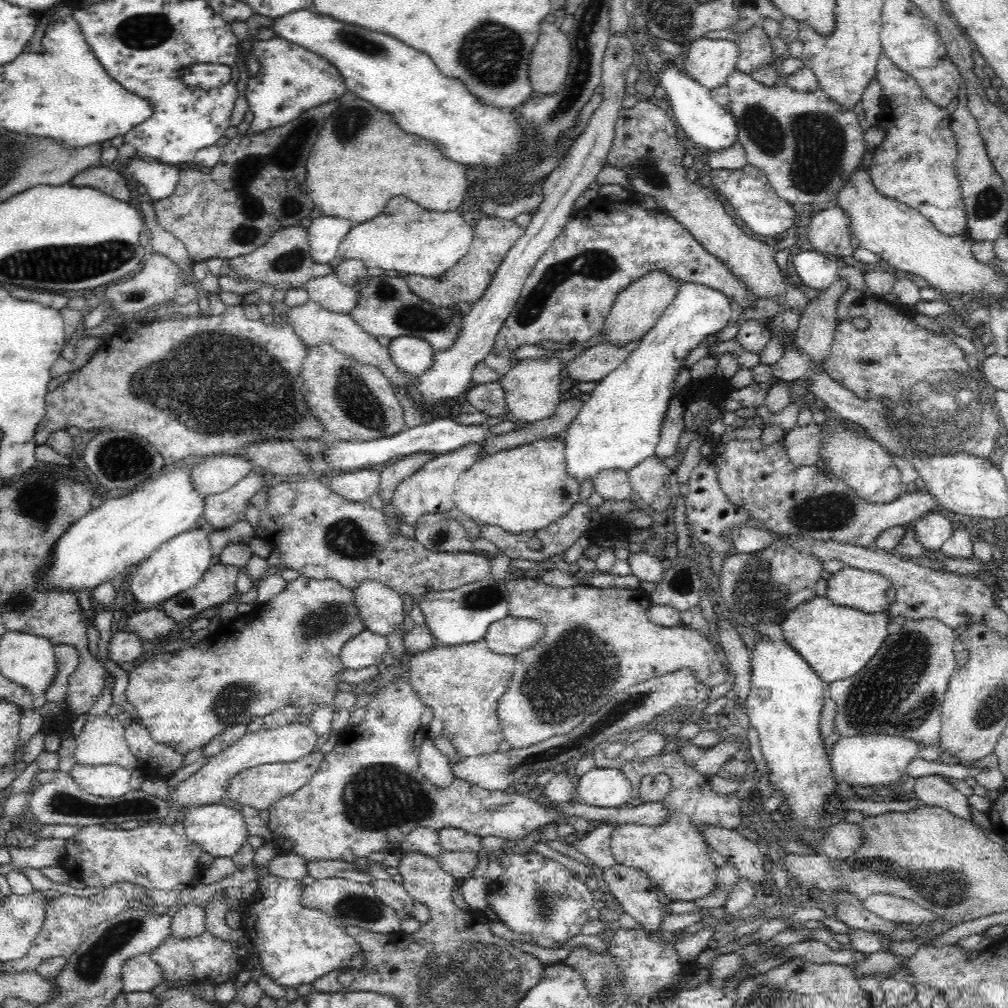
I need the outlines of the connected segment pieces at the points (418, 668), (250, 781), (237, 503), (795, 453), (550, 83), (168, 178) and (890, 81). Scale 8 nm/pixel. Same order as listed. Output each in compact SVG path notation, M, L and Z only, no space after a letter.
M484 639L456 646L436 644L430 650L410 655L410 685L424 705L432 707L434 717L443 723L445 738L452 742L460 757L496 753L504 740L496 707L508 688L508 680L512 680L515 656L492 652Z
M316 750L300 758L300 760L296 760L296 762L264 764L244 770L228 782L226 793L228 793L228 798L242 804L242 806L253 806L258 811L266 810L280 797L292 794L302 786L307 785L312 780L312 776L319 772L319 767L323 764L324 758L325 755Z
M250 472L228 491L206 497L202 518L216 531L230 528L236 524L236 518L240 510L244 510L247 502L257 492L270 486L272 485L264 483L264 477Z
M814 420L803 427L796 425L786 432L782 441L792 464L816 465L821 449L821 425Z
M546 19L540 24L540 34L538 42L534 44L534 50L530 56L532 68L530 68L530 85L532 85L535 95L556 94L564 84L568 76L568 66L570 64L570 42L567 33L560 30L559 22Z
M134 156L122 168L127 176L146 186L152 202L170 196L179 179L179 170L176 167L156 161L149 162L146 157Z
M880 54L876 62L876 80L881 86L882 120L885 122L885 137L876 147L868 169L874 188L886 198L895 198L900 203L918 210L934 227L945 236L964 234L968 237L968 219L961 195L957 170L957 144L951 129L951 115L946 108L934 106L924 96L923 90L907 72L900 70L886 55Z

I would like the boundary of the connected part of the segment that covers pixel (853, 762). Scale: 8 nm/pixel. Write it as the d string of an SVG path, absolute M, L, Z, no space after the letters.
M869 736L841 737L832 748L831 769L837 780L851 786L876 787L889 785L905 775L906 768L915 760L920 752L918 742L900 736Z

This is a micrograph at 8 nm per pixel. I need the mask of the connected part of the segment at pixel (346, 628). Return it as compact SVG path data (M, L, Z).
M300 575L296 579L292 578L292 581L285 582L268 602L256 604L251 612L246 615L238 614L228 624L220 624L211 635L195 645L174 652L163 651L152 655L135 670L129 672L126 697L134 707L138 721L150 732L150 737L154 742L172 747L174 751L178 751L178 753L185 756L189 752L207 746L208 742L232 726L238 724L249 725L254 716L263 720L267 715L279 710L279 708L290 707L291 705L298 708L300 712L304 707L310 705L314 707L333 707L334 698L339 692L338 684L342 684L340 680L336 679L336 676L346 670L346 667L340 661L340 650L350 638L354 638L356 634L360 634L360 632L367 629L364 621L358 615L358 607L356 607L352 596L354 596L354 593L352 593L351 589L342 586L335 580L316 580Z

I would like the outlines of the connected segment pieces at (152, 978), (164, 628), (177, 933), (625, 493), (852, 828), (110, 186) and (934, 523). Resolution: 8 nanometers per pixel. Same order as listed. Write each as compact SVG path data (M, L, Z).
M142 952L124 962L121 979L123 992L150 992L156 985L162 984L164 971L152 960L150 952Z
M156 606L133 614L127 620L124 631L136 633L145 642L166 635L174 626L176 621L172 621L172 617L166 615L164 609Z
M184 904L171 911L170 930L174 938L196 938L205 927L205 904Z
M602 470L593 479L594 491L606 500L626 500L633 489L627 472L623 470Z
M841 821L828 828L824 840L818 846L818 853L830 857L832 865L848 858L863 843L863 831L859 824Z
M88 167L85 168L80 174L72 177L70 181L76 186L90 186L96 188L116 200L130 200L130 192L126 188L127 180L120 175L120 173L109 169L108 167Z
M939 508L928 512L911 524L917 536L917 541L925 550L939 550L939 548L952 536L952 515Z

